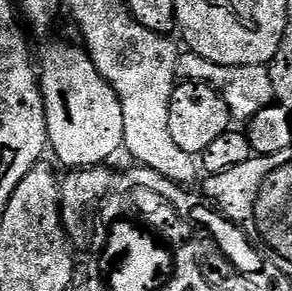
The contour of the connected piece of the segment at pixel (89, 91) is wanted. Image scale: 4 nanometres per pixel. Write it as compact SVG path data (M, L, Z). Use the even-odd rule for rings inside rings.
M56 41L53 45L45 47L41 53L38 53L38 76L40 78L40 90L44 96L44 106L46 107L46 123L48 124L48 143L51 152L56 152L56 157L62 164L68 165L69 170L74 169L90 169L93 167L103 166L104 161L108 161L116 152L121 152L124 149L124 119L122 103L115 90L112 89L112 85L106 80L102 79L100 72L94 67L94 63L89 58L87 52L79 44L67 45L64 41Z

